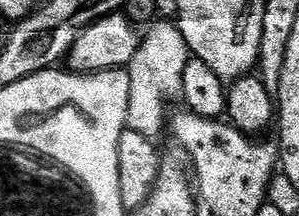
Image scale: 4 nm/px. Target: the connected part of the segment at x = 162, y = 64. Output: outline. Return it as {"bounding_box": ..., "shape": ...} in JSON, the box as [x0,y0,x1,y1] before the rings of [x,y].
{"bounding_box":[125,19,191,138],"shape":[[[172,19],[160,20],[148,25],[149,33],[144,33],[135,58],[127,66],[131,90],[125,122],[128,128],[135,130],[135,134],[143,134],[150,138],[157,138],[164,128],[166,131],[167,117],[170,115],[169,103],[182,95],[183,74],[191,59],[189,47],[180,28]]]}

